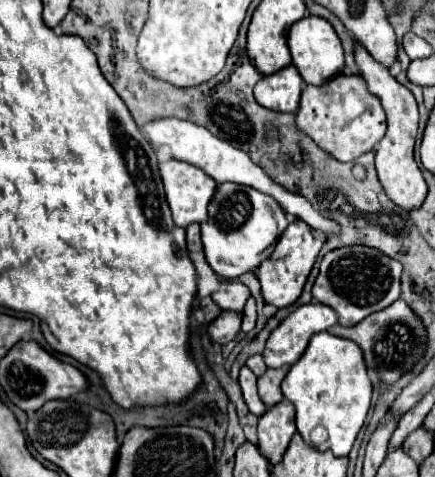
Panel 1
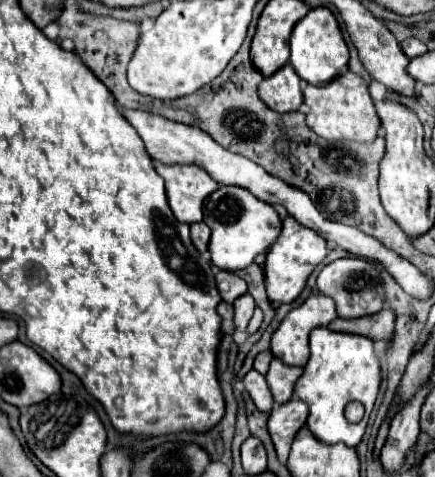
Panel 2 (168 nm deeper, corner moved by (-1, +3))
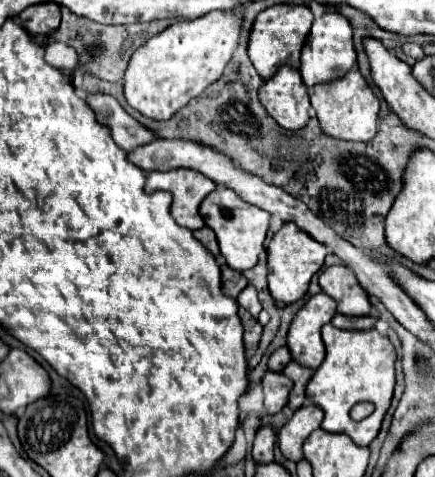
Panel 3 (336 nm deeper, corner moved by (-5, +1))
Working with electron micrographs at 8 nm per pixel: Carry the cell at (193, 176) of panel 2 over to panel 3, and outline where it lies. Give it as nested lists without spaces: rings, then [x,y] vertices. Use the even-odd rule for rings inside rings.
[[[170,169],[170,171],[148,173],[144,187],[146,193],[170,191],[172,193],[170,213],[174,221],[180,227],[192,231],[204,227],[204,219],[200,217],[198,207],[202,199],[214,189],[216,189],[214,181],[210,181],[208,177],[204,177],[194,169]]]

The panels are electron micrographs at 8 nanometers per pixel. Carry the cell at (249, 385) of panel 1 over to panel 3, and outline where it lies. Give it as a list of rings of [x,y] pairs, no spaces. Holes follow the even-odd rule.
[[[266,373],[262,385],[264,385],[264,407],[270,415],[274,415],[288,403],[292,381],[284,373]]]

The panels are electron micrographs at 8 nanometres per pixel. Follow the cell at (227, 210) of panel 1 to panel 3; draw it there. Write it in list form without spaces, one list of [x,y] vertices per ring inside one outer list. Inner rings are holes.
[[[216,189],[214,193],[210,193],[210,197],[206,197],[206,201],[202,201],[200,215],[204,223],[216,233],[220,251],[232,269],[246,271],[258,263],[258,255],[264,249],[264,239],[270,221],[270,215],[266,211],[242,201],[232,189]]]

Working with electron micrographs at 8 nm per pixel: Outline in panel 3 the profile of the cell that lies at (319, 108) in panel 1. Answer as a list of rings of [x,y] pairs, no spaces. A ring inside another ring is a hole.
[[[350,69],[344,77],[334,79],[330,83],[314,85],[310,89],[310,99],[320,127],[326,135],[346,141],[370,141],[376,135],[380,99],[374,95],[374,91],[358,69]]]

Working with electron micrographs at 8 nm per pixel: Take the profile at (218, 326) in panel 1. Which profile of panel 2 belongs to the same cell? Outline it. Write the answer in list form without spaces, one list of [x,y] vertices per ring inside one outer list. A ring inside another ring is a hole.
[[[250,293],[234,301],[234,331],[244,331],[254,313],[254,297]]]

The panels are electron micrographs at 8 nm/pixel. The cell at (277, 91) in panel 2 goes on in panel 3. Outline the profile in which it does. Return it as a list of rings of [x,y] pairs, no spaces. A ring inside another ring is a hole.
[[[294,67],[278,69],[278,73],[260,87],[258,99],[270,117],[284,129],[298,131],[310,119],[308,87],[304,85],[300,71]]]

